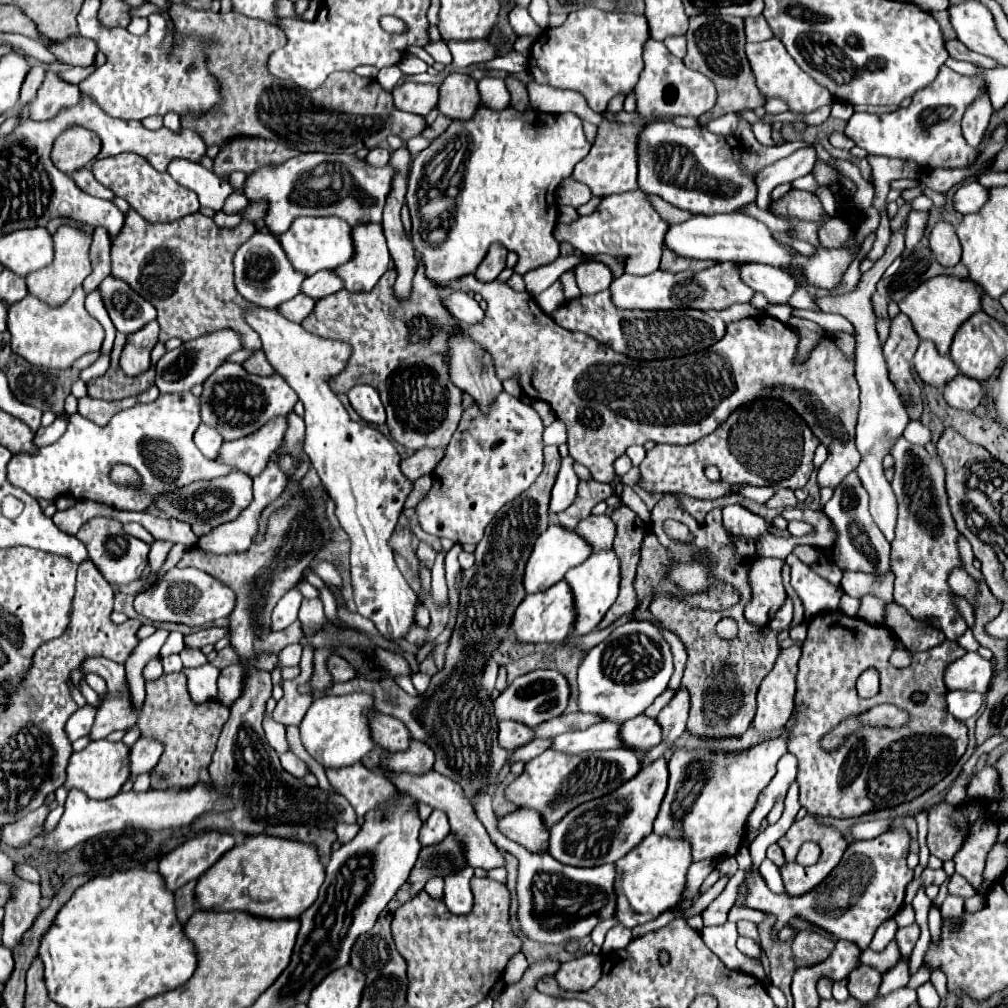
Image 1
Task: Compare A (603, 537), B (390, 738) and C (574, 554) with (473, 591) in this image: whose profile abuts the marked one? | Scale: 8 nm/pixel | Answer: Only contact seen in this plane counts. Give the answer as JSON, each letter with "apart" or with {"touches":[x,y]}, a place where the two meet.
{"A":"apart","B":{"touches":[396,718]},"C":{"touches":[530,555]}}

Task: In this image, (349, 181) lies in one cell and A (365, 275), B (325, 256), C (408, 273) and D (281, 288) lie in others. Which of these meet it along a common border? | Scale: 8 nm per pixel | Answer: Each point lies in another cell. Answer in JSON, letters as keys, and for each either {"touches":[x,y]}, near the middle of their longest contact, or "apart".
{"A":{"touches":[367,222]},"B":{"touches":[318,216]},"C":{"touches":[386,198]},"D":{"touches":[271,231]}}

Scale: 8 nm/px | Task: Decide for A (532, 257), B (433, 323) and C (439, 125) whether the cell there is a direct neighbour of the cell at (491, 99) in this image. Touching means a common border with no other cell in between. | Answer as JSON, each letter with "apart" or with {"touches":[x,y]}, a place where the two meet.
{"A":{"touches":[491,108]},"B":"apart","C":"apart"}

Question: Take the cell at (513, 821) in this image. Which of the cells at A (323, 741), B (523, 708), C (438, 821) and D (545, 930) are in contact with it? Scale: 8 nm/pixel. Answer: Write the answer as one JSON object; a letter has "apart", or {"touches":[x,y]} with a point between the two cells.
{"A":"apart","B":"apart","C":"apart","D":{"touches":[515,842]}}

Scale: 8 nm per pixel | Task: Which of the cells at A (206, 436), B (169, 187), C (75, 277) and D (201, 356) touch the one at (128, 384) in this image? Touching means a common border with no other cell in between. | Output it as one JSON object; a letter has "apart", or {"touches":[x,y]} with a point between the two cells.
{"A":"apart","B":"apart","C":"apart","D":{"touches":[155,375]}}

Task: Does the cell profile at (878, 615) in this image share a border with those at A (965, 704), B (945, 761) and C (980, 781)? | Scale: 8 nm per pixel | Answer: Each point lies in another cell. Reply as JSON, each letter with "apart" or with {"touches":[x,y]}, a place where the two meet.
{"A":"apart","B":{"touches":[868,623]},"C":"apart"}

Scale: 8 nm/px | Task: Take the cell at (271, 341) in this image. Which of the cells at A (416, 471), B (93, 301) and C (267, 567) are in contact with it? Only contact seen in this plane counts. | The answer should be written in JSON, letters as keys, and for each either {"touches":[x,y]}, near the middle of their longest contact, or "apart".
{"A":{"touches":[403,472]},"B":"apart","C":{"touches":[326,490]}}

